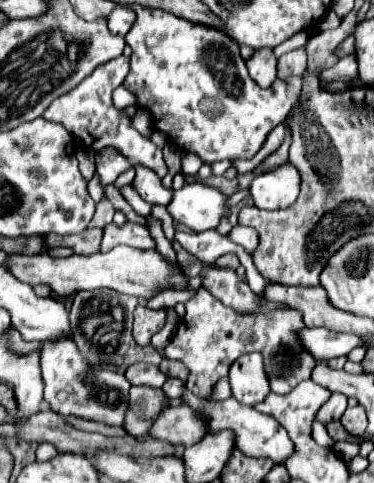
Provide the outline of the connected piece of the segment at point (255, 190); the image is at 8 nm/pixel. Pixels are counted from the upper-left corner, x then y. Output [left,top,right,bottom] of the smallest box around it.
[250,163,300,209]

